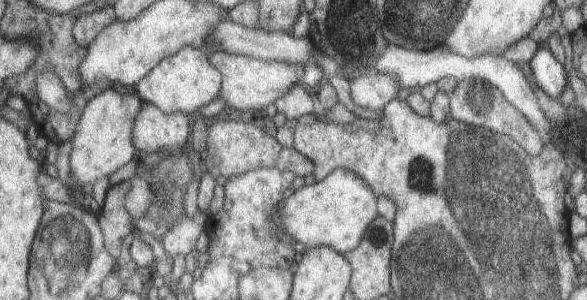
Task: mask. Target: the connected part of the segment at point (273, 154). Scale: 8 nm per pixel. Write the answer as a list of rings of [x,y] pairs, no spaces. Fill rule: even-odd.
[[[242,118],[210,124],[208,160],[204,164],[206,164],[206,170],[214,172],[216,176],[224,176],[224,178],[234,178],[238,174],[248,174],[248,172],[260,170],[260,168],[280,168],[288,174],[304,178],[308,174],[314,174],[314,170],[316,170],[316,164],[308,154],[300,152],[296,146],[292,146],[292,148],[282,146],[274,136],[266,134],[262,128],[258,128],[252,122],[244,122]]]

